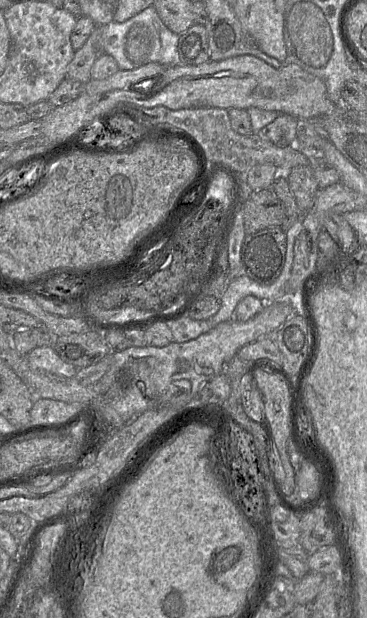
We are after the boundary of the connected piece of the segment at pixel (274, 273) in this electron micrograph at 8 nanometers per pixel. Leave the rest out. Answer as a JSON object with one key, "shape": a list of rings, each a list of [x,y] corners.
{"shape":[[[280,227],[246,234],[241,248],[245,274],[261,285],[270,285],[277,279],[285,255],[286,233]]]}

